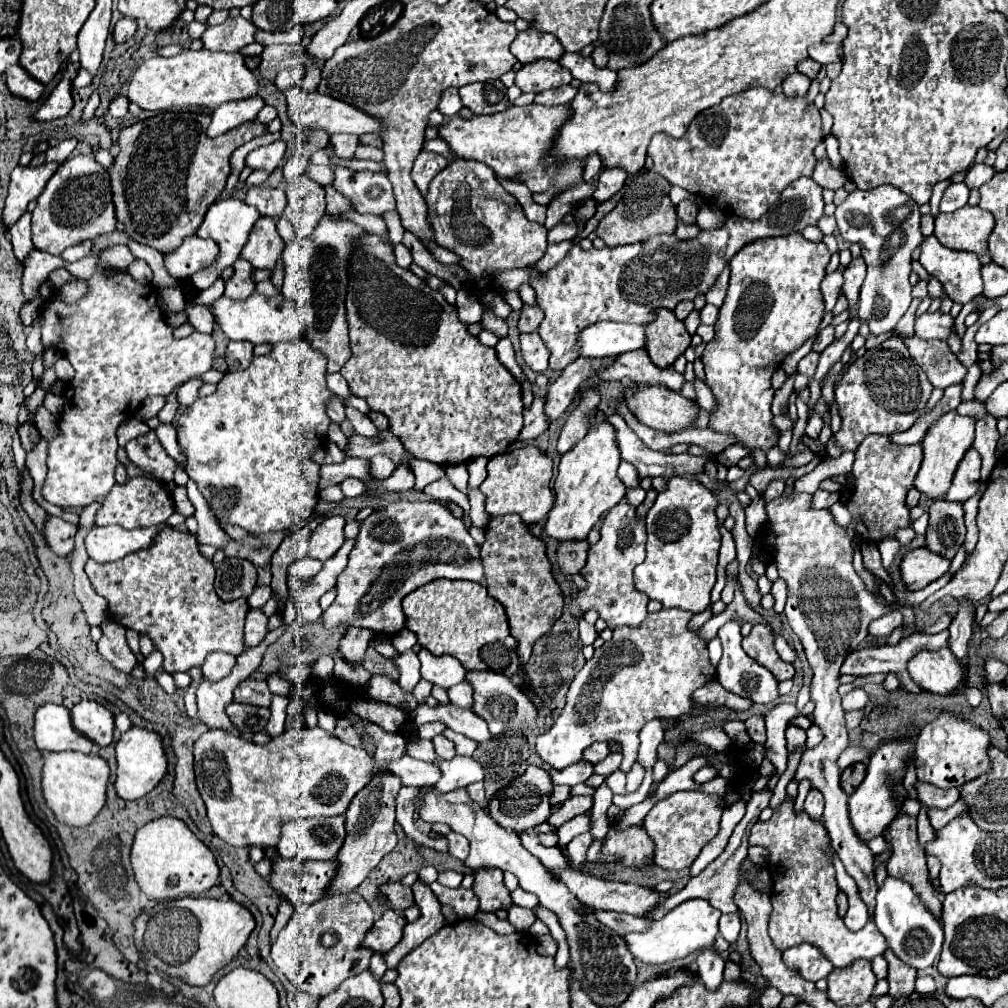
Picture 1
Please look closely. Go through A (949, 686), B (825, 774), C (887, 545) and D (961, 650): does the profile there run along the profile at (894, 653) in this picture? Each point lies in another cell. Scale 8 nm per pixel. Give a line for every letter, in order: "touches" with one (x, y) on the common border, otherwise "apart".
A: touches (913, 656)
B: touches (845, 657)
C: apart
D: touches (948, 637)

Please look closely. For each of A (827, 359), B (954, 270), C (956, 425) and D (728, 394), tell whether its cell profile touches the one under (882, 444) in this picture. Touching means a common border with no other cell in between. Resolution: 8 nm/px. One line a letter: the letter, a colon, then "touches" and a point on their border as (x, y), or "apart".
A: apart
B: apart
C: touches (920, 464)
D: apart

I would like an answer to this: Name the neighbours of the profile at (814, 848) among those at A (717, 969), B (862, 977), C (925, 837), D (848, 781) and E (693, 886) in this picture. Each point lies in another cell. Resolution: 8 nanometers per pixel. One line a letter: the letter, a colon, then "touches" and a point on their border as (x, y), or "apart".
A: apart
B: touches (852, 962)
C: apart
D: apart
E: touches (749, 833)

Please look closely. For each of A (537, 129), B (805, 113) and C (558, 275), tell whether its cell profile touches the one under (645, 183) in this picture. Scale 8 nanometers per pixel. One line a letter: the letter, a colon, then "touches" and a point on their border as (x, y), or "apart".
A: apart
B: touches (662, 176)
C: touches (639, 242)

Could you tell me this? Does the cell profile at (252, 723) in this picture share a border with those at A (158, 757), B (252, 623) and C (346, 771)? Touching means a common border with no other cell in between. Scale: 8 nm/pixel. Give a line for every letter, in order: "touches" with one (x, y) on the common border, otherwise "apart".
A: apart
B: apart
C: touches (241, 735)

